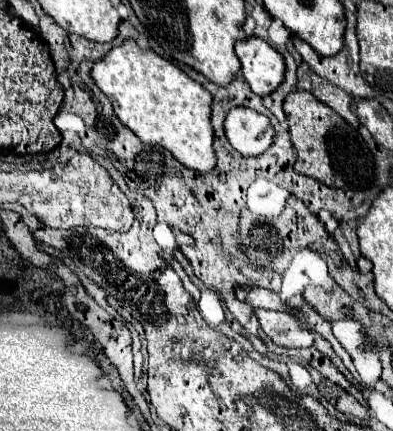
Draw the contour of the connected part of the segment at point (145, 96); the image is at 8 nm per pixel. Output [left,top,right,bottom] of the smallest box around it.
[91,39,213,173]

